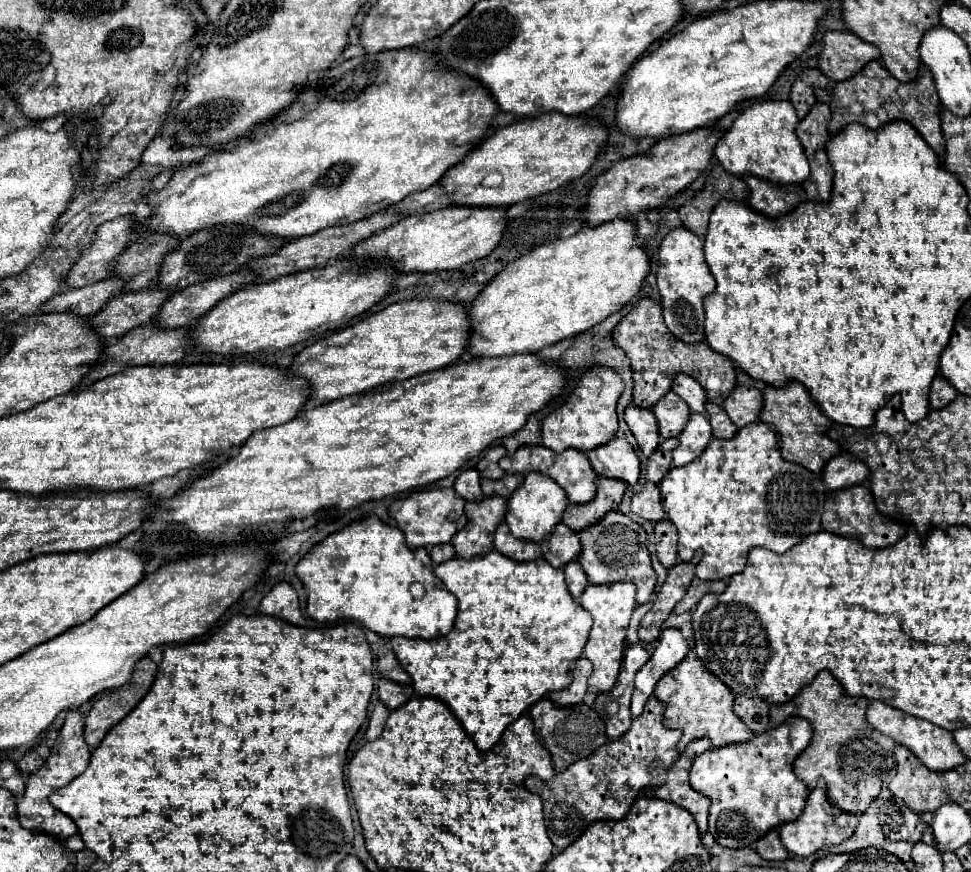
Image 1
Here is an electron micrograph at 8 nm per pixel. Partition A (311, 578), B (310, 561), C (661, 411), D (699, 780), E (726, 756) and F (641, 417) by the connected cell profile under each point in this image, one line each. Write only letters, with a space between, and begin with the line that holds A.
A B
C
D E
F

